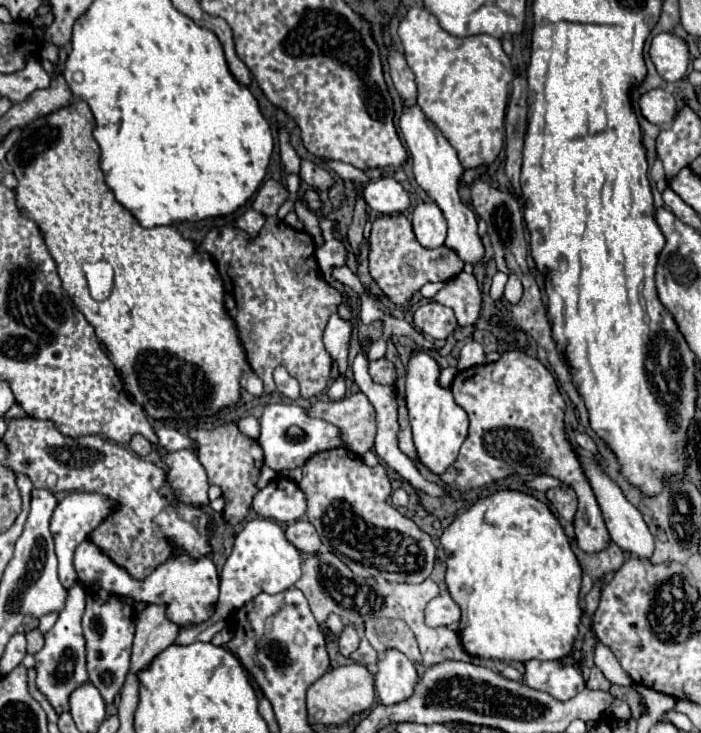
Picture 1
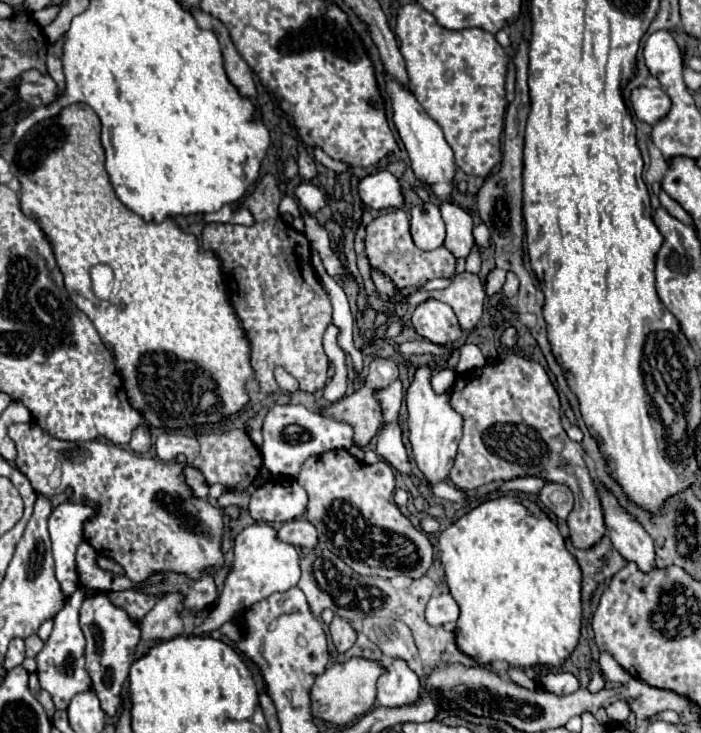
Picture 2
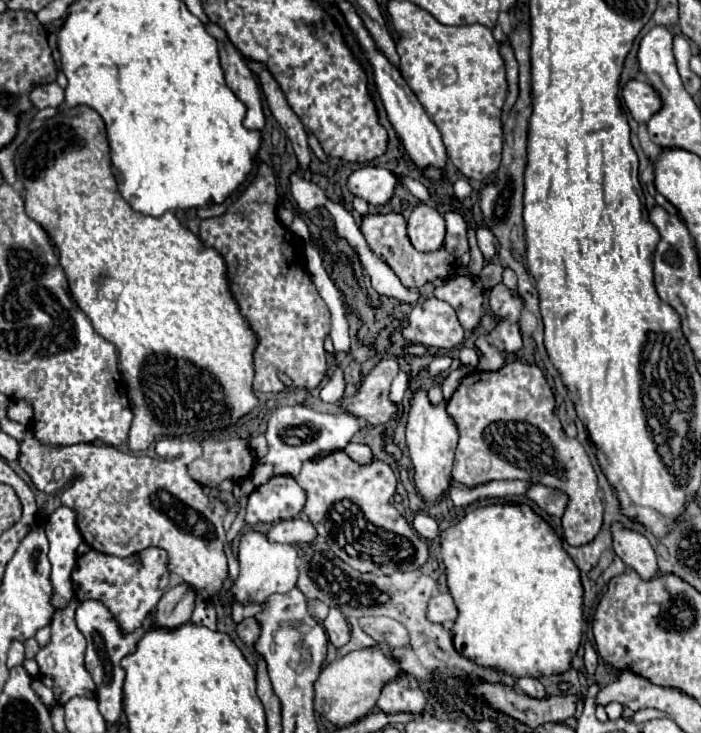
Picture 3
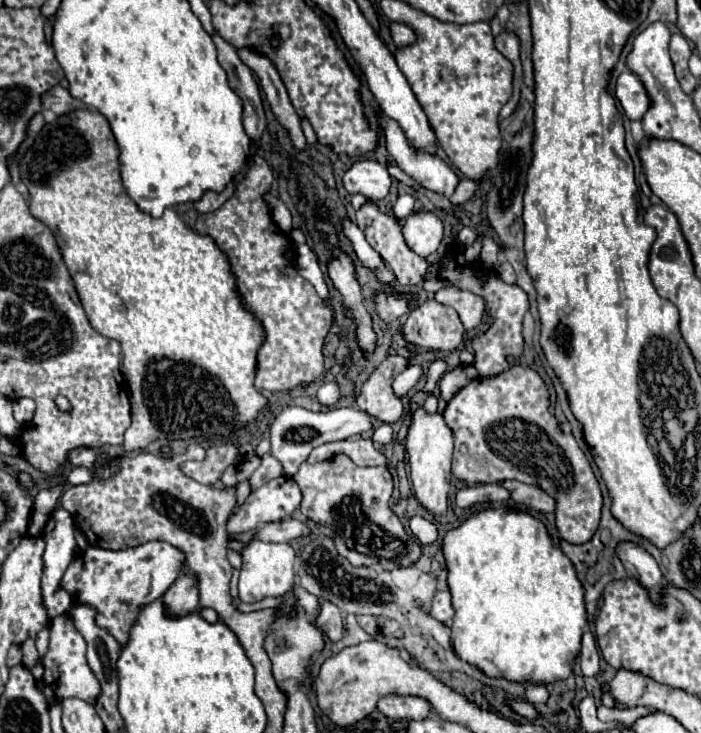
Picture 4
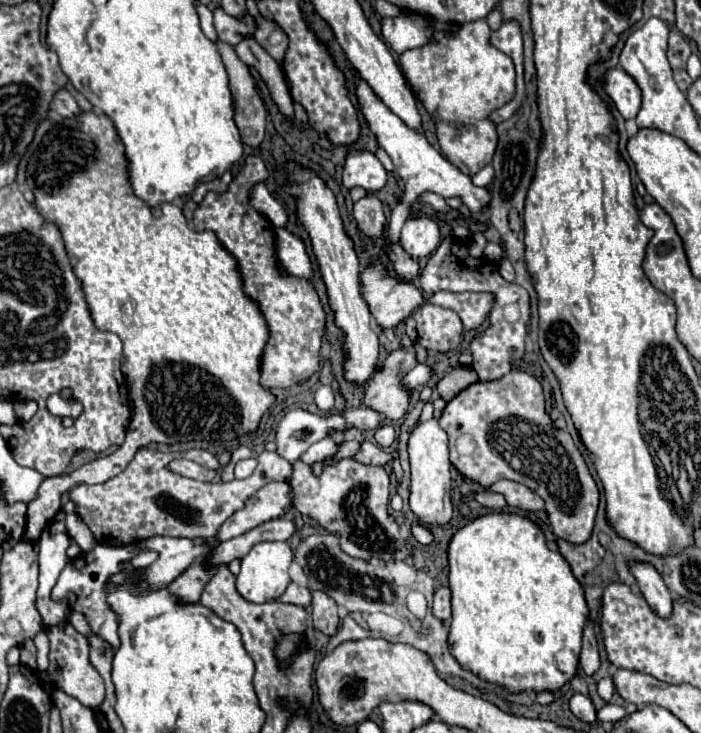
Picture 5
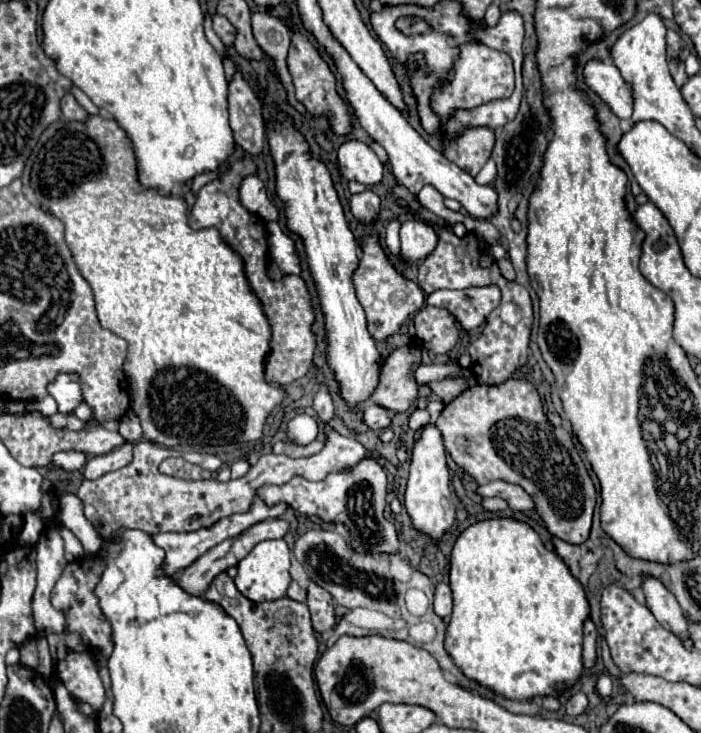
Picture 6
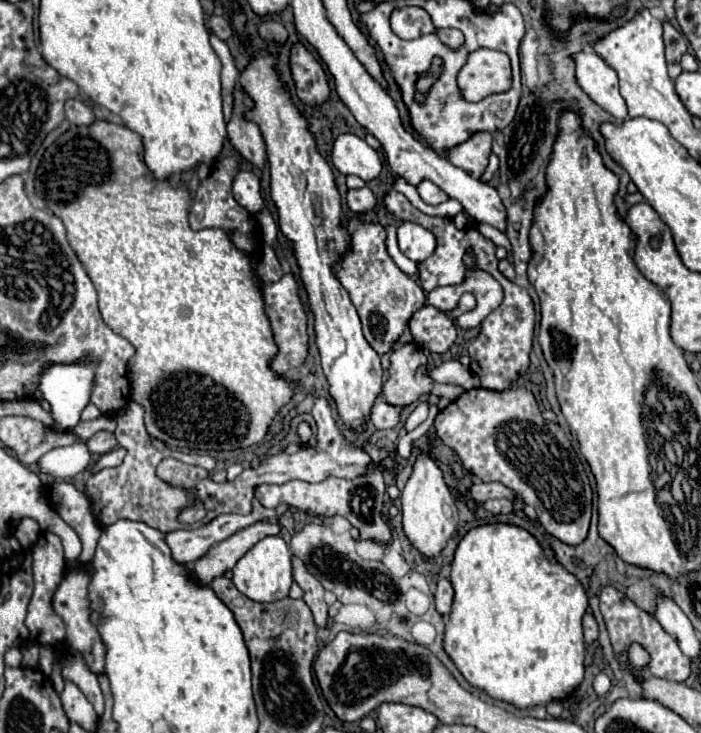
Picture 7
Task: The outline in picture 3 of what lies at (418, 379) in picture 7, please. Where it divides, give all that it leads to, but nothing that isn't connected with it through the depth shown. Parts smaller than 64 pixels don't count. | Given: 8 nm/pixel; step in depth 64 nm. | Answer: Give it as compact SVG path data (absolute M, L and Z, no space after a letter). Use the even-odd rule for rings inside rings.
M382 358L372 370L370 374L364 378L364 382L360 384L358 392L352 396L352 398L346 398L342 402L342 408L352 412L354 416L360 416L364 418L368 424L386 424L390 422L392 418L398 416L398 404L390 402L388 394L390 394L390 382L394 380L394 376L400 372L400 364L396 358Z

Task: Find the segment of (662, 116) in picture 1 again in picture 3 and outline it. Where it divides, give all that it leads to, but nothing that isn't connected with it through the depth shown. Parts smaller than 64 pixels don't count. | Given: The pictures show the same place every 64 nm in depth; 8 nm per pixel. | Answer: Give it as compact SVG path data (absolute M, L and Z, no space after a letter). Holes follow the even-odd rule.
M636 78L628 80L622 86L620 94L628 112L636 122L648 122L648 116L660 110L660 96L656 96L656 90L642 80Z

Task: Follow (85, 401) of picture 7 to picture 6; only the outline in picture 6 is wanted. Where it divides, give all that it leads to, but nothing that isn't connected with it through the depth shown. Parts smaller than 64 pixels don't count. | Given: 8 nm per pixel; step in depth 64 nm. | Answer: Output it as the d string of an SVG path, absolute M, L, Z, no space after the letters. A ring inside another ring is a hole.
M56 374L48 384L48 394L56 400L60 414L72 414L82 402L82 386L78 374Z

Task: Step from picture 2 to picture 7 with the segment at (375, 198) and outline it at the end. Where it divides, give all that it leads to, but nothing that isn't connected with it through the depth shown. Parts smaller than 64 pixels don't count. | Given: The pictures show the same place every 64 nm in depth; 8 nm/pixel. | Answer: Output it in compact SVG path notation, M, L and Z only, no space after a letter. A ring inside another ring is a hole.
M340 134L332 144L332 164L342 174L356 174L362 180L372 180L382 170L380 154L356 134Z

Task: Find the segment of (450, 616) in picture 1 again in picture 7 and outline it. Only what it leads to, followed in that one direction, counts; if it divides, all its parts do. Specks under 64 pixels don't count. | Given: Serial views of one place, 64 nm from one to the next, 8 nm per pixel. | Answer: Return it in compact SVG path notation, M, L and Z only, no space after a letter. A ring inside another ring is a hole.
M440 578L438 580L438 590L434 594L434 602L436 602L436 610L440 614L450 614L450 606L452 606L452 598L454 598L454 590L448 578Z

